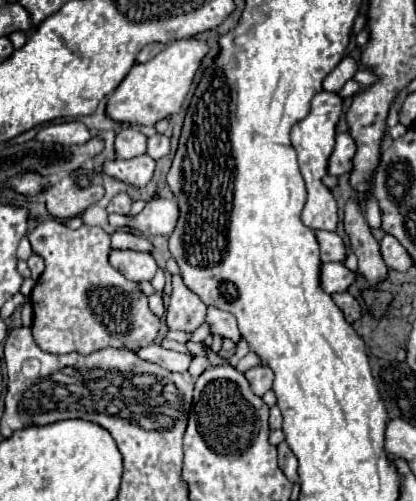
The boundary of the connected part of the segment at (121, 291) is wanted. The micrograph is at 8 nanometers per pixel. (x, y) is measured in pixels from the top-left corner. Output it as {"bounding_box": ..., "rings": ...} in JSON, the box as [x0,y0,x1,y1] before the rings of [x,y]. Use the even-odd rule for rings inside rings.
{"bounding_box":[28,219,160,355],"rings":[[[48,219],[40,223],[32,231],[32,235],[28,235],[28,241],[32,245],[32,251],[40,255],[46,265],[44,273],[40,275],[30,295],[34,309],[32,333],[42,351],[54,355],[72,353],[72,351],[88,355],[104,347],[122,347],[122,349],[138,351],[140,347],[154,343],[160,329],[160,319],[148,309],[148,297],[140,291],[138,283],[128,281],[108,263],[108,253],[112,251],[112,247],[110,247],[110,235],[102,227],[82,225],[80,229],[74,231],[62,221]]]}

